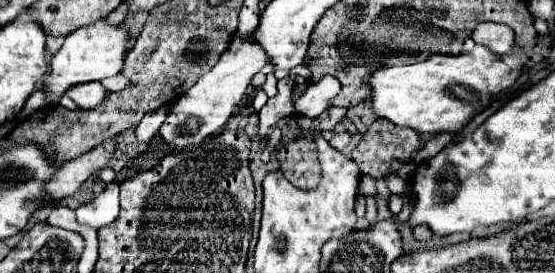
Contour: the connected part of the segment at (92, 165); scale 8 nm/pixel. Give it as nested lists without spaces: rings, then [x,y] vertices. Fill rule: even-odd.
[[[106,139],[102,145],[96,145],[92,151],[84,153],[82,157],[64,163],[60,173],[48,183],[52,201],[58,203],[74,195],[88,177],[92,177],[94,173],[100,173],[104,167],[104,161],[108,161],[116,153],[118,145],[120,143],[116,139]]]

